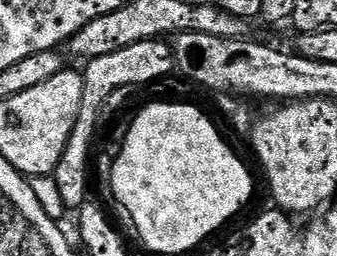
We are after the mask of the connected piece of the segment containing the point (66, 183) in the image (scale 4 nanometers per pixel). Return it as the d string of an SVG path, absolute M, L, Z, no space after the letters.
M166 40L133 43L133 47L125 47L121 51L113 51L110 55L101 55L101 59L86 62L83 74L83 94L81 107L77 111L77 123L73 123L73 131L61 159L57 163L53 178L66 208L78 210L84 201L88 200L87 193L87 160L91 157L91 144L95 141L95 128L99 125L99 112L104 112L109 95L124 87L132 87L138 81L159 81L170 73L176 72L175 56Z

